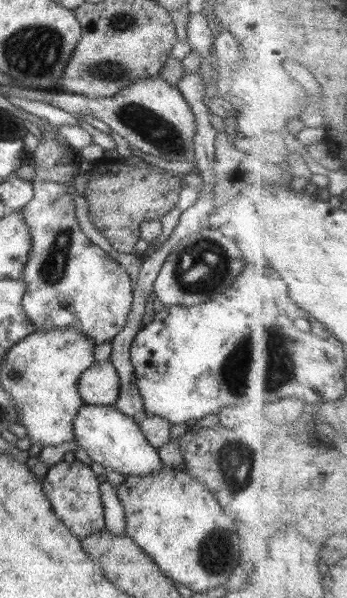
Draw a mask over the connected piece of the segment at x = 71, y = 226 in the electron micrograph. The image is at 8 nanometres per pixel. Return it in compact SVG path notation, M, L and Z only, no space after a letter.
M50 180L35 181L33 190L33 198L19 210L32 236L31 252L22 277L25 281L22 309L30 321L32 331L44 333L52 329L78 329L82 337L92 339L96 345L111 341L128 321L133 302L132 279L108 252L94 244L82 232L76 220L73 195L65 184Z

